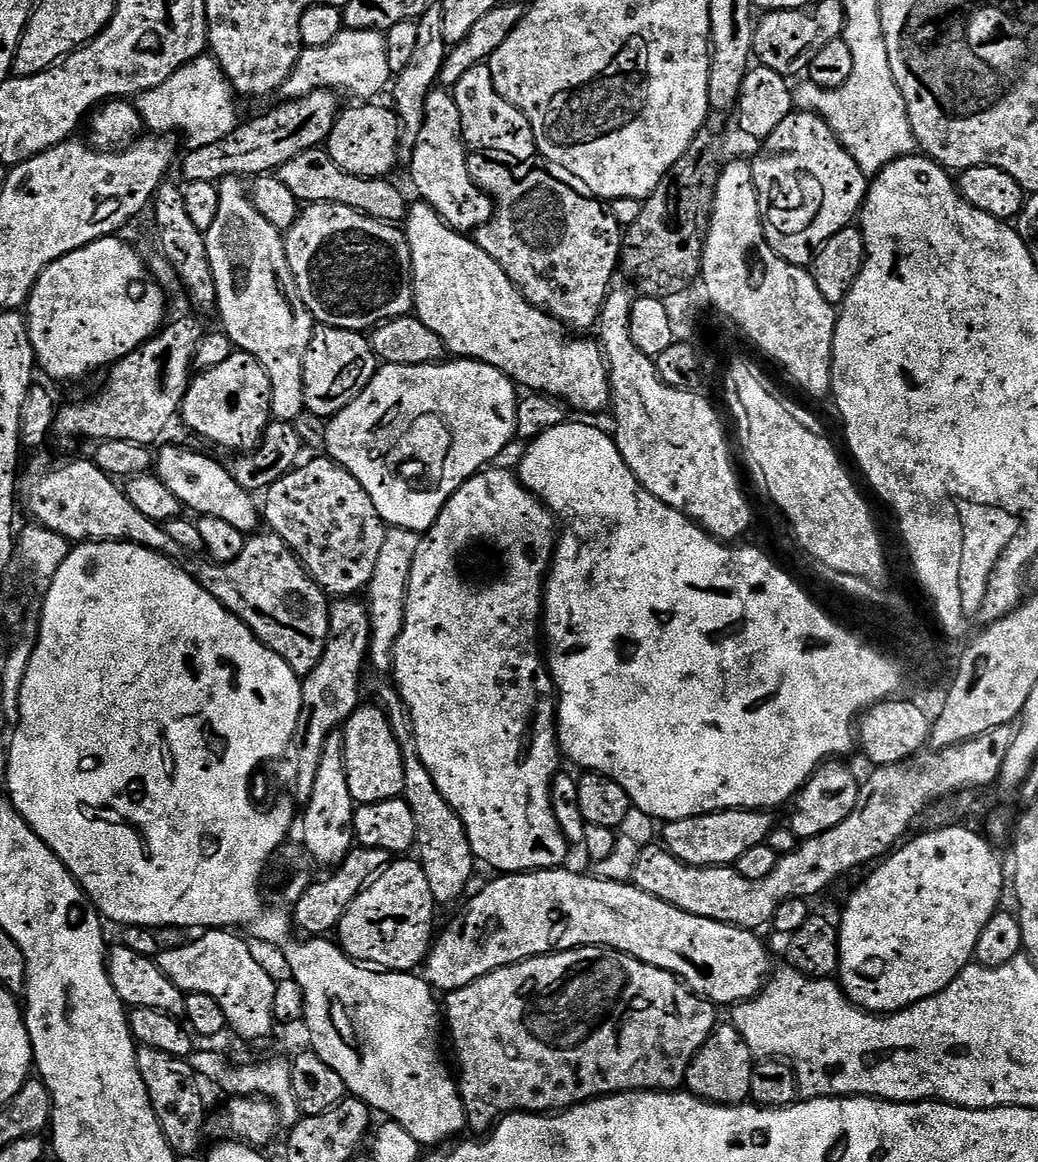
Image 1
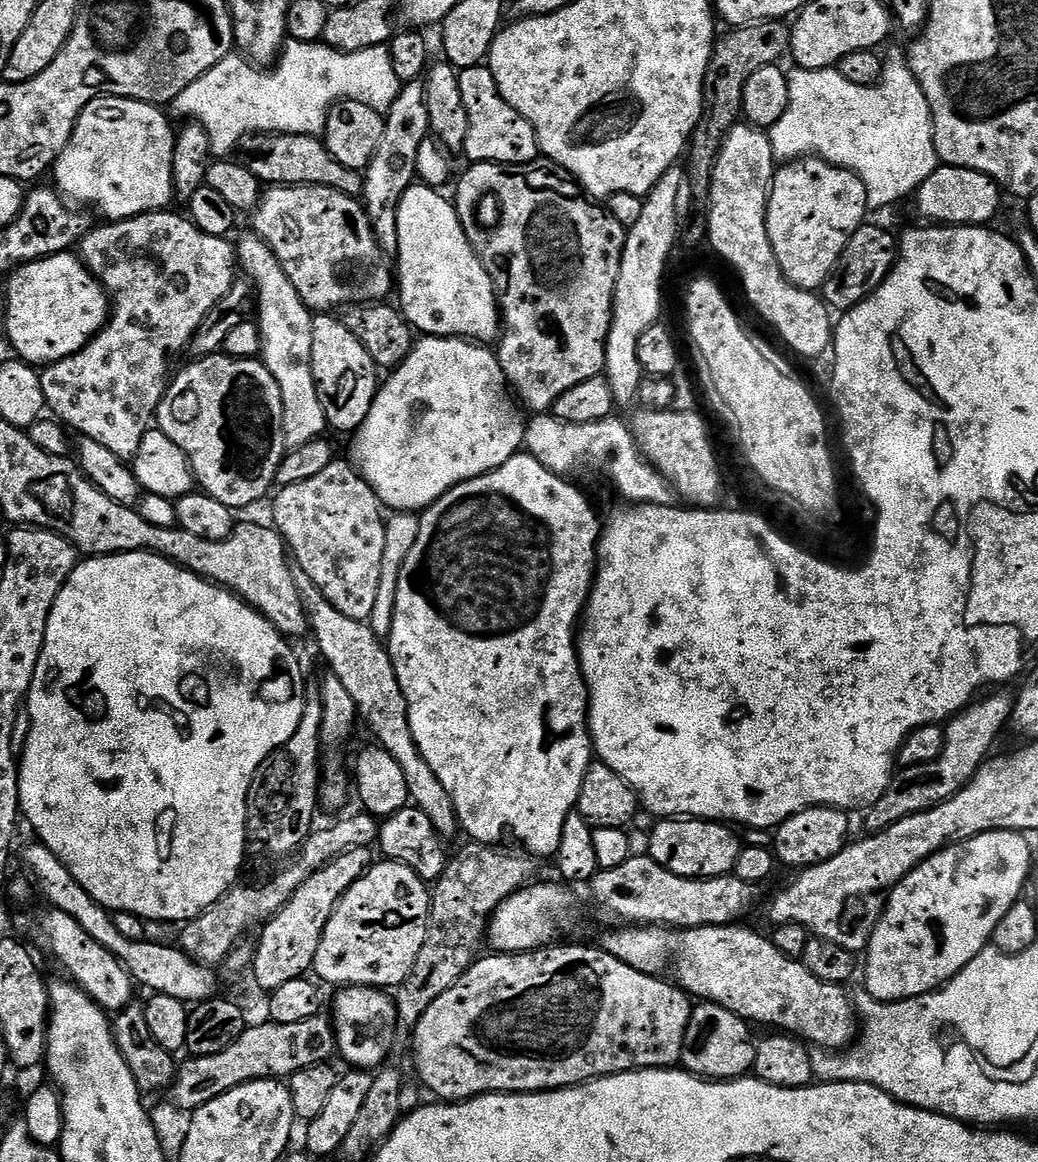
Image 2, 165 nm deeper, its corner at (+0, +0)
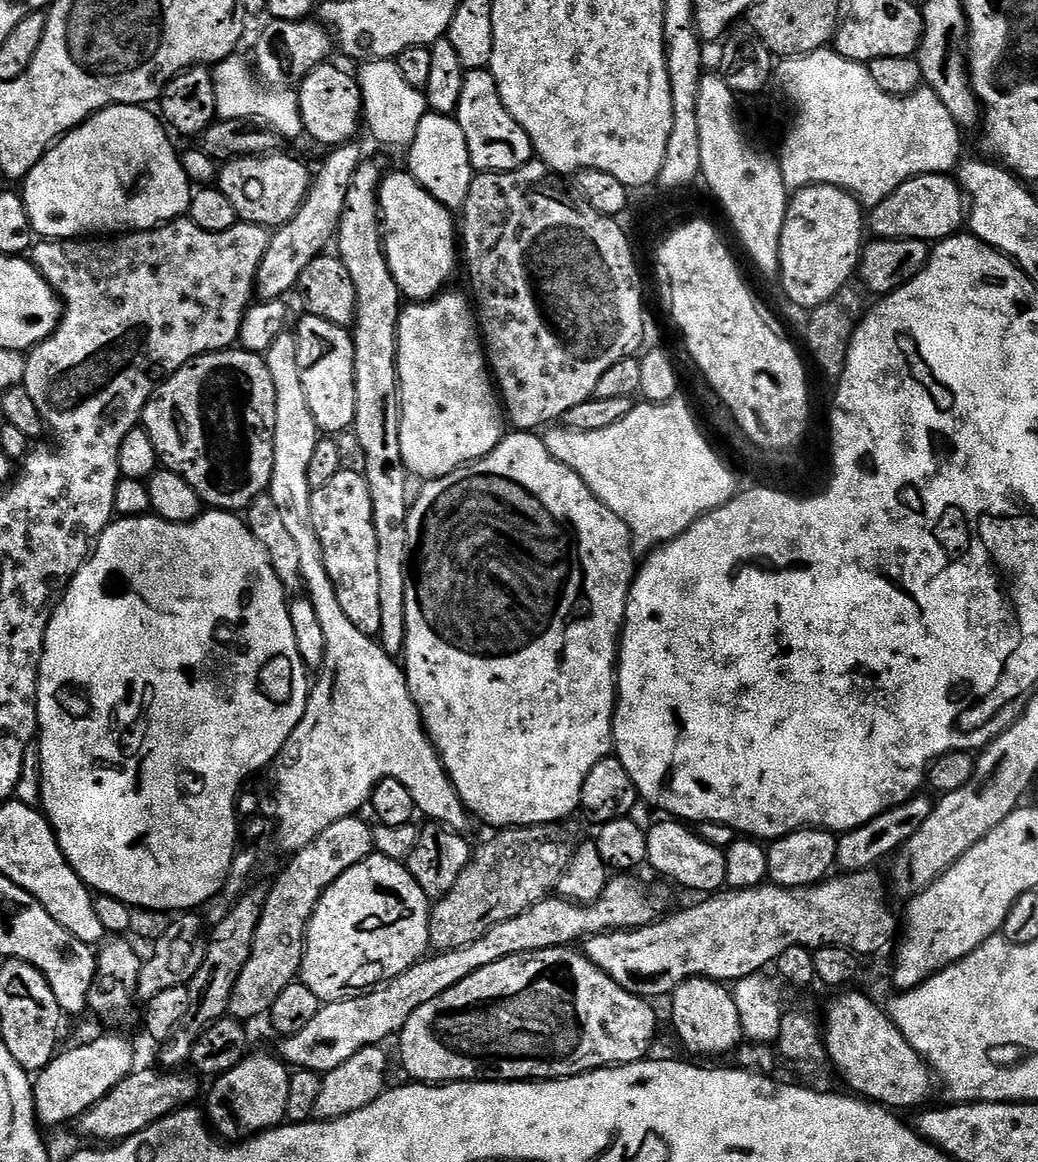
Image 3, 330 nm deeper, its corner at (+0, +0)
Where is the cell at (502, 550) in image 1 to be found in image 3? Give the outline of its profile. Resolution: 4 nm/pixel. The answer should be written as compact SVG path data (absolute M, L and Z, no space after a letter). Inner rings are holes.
M512 430L505 435L490 454L486 454L481 460L473 464L466 464L463 468L454 470L445 476L439 476L437 480L429 480L424 485L418 502L408 509L408 569L406 570L406 642L404 643L404 655L402 667L408 675L408 689L414 698L414 702L420 711L420 719L424 721L424 731L427 732L432 745L436 747L437 754L444 764L446 774L458 790L462 802L468 811L472 813L477 821L485 820L492 830L503 830L505 828L529 828L535 824L558 824L569 819L568 815L574 813L580 806L580 795L582 794L582 782L586 782L586 774L598 766L613 751L612 743L612 719L616 717L616 701L618 699L618 661L620 658L620 631L624 628L624 615L628 605L628 591L632 588L632 582L636 579L638 571L637 553L634 551L632 531L610 510L592 491L570 470L570 466L562 466L546 450L543 439L532 432Z

